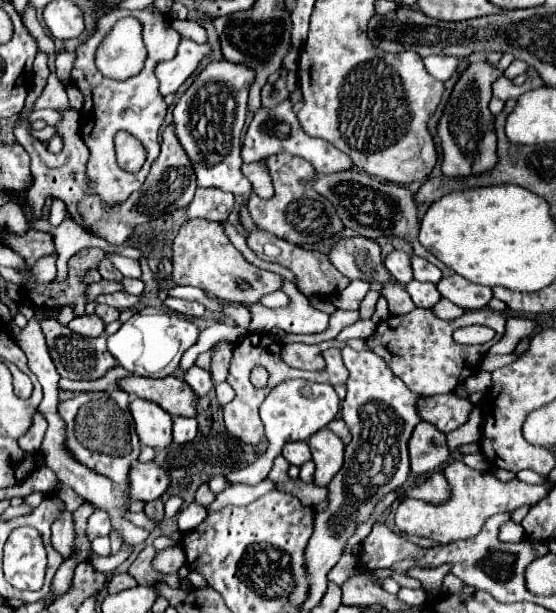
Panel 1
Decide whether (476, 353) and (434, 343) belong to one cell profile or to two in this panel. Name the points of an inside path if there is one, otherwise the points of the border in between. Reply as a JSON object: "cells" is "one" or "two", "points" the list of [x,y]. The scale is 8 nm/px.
{"cells":"one","points":[[454,354]]}

